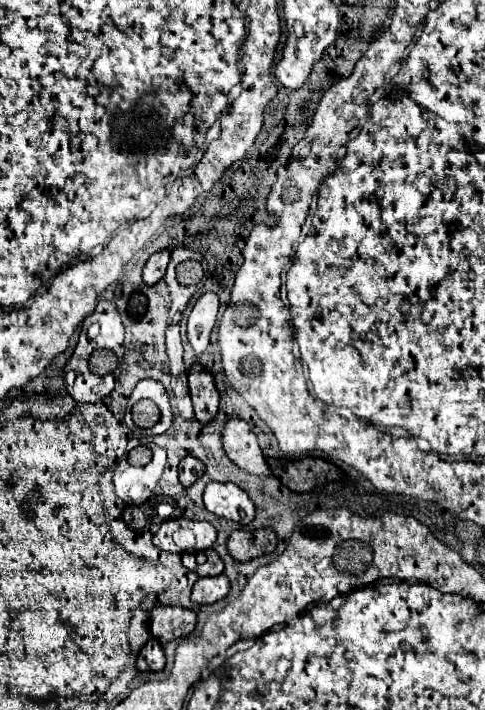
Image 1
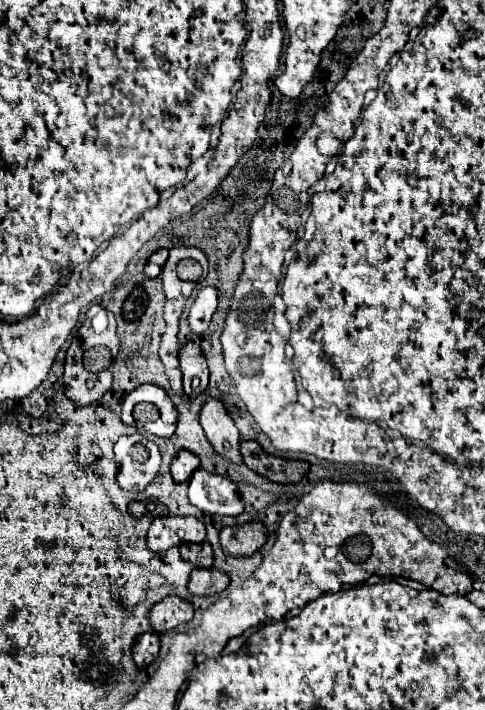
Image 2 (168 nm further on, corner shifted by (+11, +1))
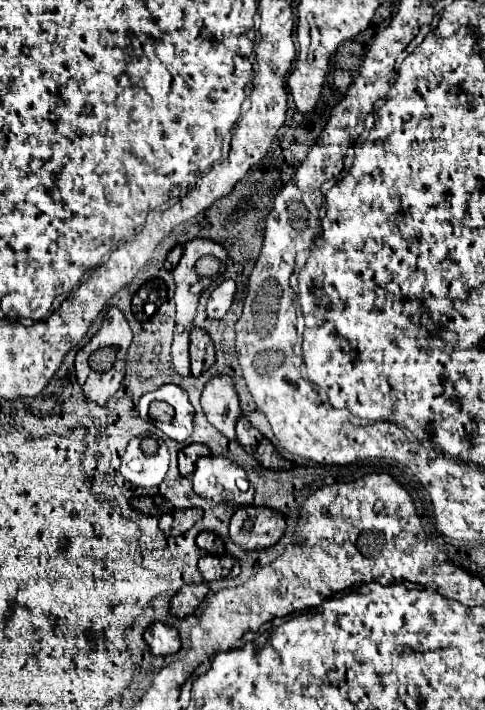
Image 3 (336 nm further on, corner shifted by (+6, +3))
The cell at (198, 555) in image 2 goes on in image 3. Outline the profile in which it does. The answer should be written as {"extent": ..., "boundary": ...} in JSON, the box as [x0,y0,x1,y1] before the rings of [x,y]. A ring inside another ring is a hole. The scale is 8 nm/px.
{"extent":[197,532,225,556],"boundary":[[[201,532],[197,536],[197,546],[205,552],[205,554],[211,554],[211,556],[223,556],[225,554],[225,548],[223,548],[223,542],[219,536],[211,534],[211,532]]]}

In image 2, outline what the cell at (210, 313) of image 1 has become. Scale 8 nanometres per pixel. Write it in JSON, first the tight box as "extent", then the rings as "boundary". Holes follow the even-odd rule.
{"extent":[188,286,218,334],"boundary":[[[206,286],[204,290],[198,292],[198,296],[190,308],[188,322],[190,322],[192,332],[202,334],[208,328],[216,308],[218,308],[218,290],[214,286]]]}

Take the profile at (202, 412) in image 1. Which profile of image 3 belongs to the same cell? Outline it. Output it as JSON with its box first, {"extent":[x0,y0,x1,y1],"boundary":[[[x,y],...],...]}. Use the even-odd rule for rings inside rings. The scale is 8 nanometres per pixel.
{"extent":[191,328,215,376],"boundary":[[[193,328],[191,330],[191,376],[201,376],[215,364],[215,350],[211,338],[205,330]]]}

